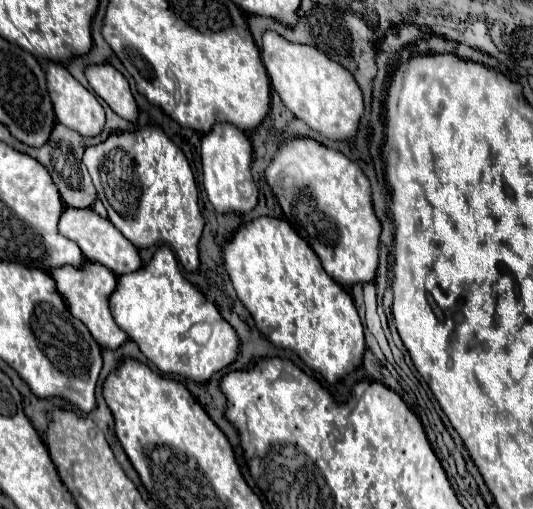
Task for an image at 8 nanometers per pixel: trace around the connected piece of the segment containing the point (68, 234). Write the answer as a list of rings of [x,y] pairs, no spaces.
[[[65,208],[59,218],[57,228],[65,238],[77,242],[77,246],[81,248],[81,252],[87,260],[107,266],[117,276],[129,274],[129,272],[135,272],[141,268],[141,258],[139,258],[137,248],[129,240],[125,240],[125,236],[121,236],[121,232],[117,232],[117,228],[113,228],[113,224],[107,218],[101,218],[91,208],[87,208],[87,210]]]

